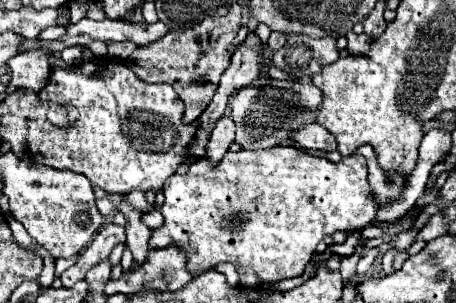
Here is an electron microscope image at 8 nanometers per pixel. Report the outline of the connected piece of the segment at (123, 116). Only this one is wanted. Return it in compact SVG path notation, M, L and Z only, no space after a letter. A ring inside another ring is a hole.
M114 60L112 72L108 70L108 62L104 62L104 66L92 74L84 72L82 66L52 66L48 86L38 92L40 100L56 102L68 98L72 86L66 86L62 80L58 82L58 78L80 78L80 94L84 94L84 102L102 102L102 110L96 114L92 130L88 132L78 130L76 126L56 128L44 120L28 120L26 140L32 160L54 168L76 170L94 186L100 186L110 194L128 194L132 190L150 188L160 190L166 178L184 164L186 146L194 138L196 124L182 124L180 118L184 114L184 104L170 84L148 84L140 80L126 64ZM86 84L106 84L104 96L98 98L102 92L92 92L92 88L86 90Z

